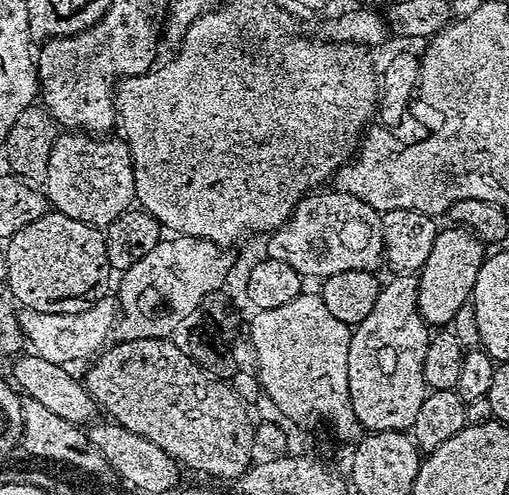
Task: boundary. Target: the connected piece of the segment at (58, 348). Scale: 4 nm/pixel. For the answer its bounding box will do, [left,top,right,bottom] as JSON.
[19,297,118,365]

